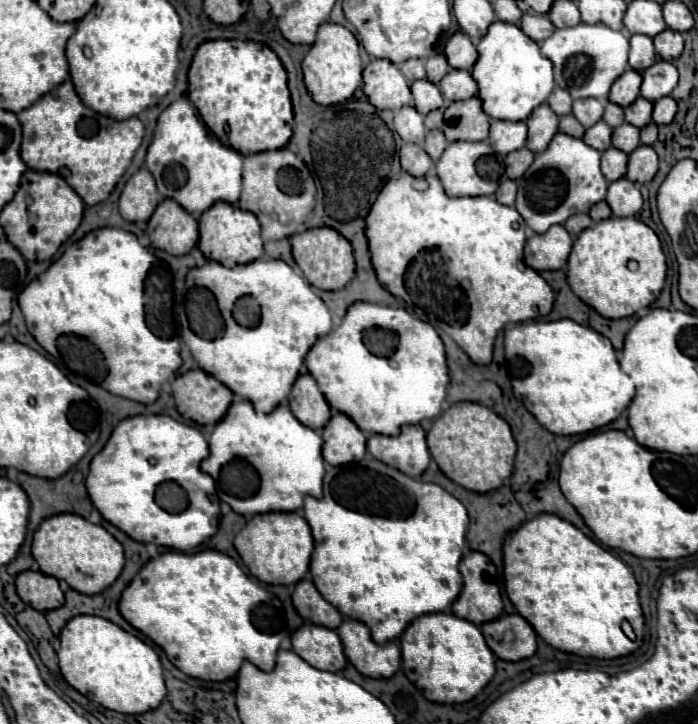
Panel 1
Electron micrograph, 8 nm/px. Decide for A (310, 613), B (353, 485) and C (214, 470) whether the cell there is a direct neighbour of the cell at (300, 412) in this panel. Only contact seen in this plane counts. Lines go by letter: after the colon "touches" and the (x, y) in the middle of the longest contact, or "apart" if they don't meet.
A: apart
B: apart
C: touches (304, 424)

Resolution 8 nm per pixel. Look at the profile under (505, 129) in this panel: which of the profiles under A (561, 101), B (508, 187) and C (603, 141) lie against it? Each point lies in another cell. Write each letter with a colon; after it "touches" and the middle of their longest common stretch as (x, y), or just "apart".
A: apart
B: apart
C: apart

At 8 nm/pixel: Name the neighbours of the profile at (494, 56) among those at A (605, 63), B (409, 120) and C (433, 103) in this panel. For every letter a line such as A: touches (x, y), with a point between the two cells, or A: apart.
A: touches (550, 61)
B: apart
C: apart

